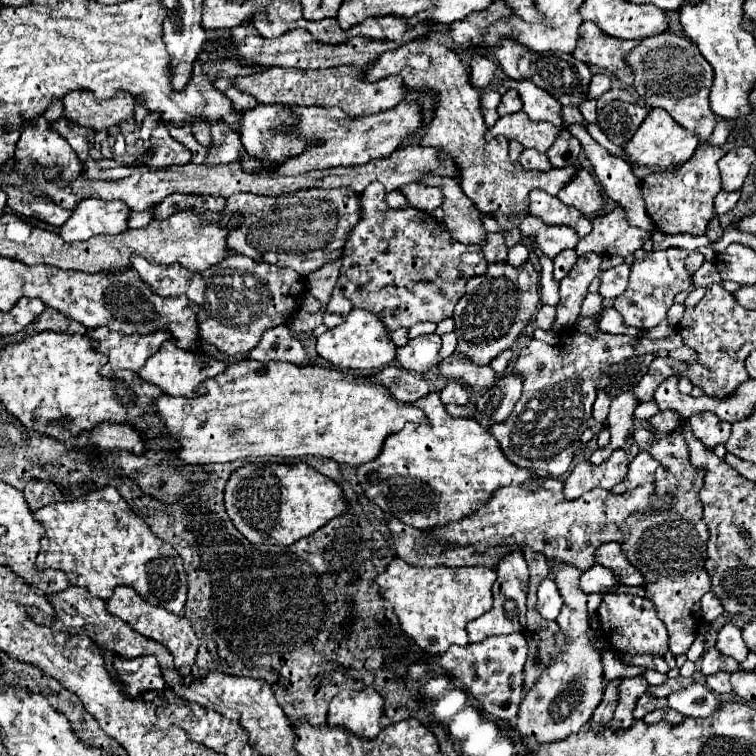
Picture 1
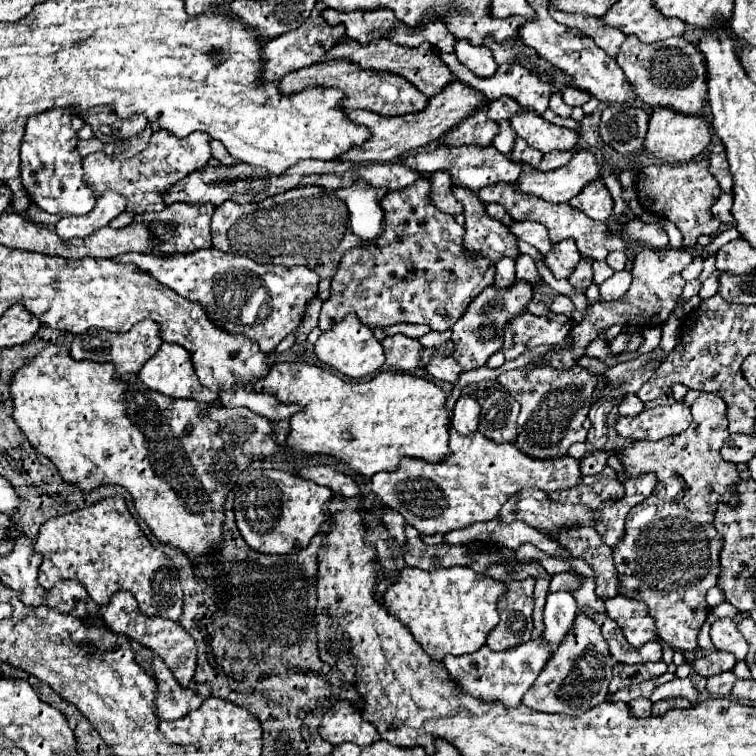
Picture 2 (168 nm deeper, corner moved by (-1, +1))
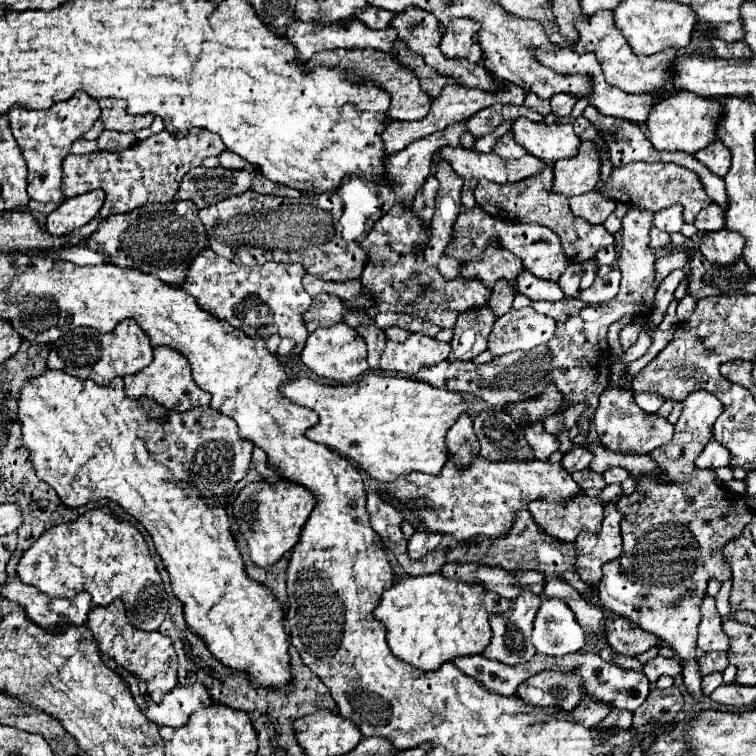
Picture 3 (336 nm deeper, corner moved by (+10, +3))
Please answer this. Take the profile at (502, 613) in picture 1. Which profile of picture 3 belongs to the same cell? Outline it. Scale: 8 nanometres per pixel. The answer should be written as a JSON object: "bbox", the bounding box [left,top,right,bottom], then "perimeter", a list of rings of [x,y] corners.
{"bbox":[484,591,540,663],"perimeter":[[[520,591],[520,595],[512,601],[512,607],[504,613],[492,613],[490,617],[490,625],[492,625],[492,641],[490,645],[484,649],[484,657],[490,659],[498,659],[502,663],[524,663],[528,659],[532,659],[532,655],[536,653],[534,645],[532,645],[532,621],[536,617],[536,611],[540,607],[540,597],[532,595],[530,591]]]}

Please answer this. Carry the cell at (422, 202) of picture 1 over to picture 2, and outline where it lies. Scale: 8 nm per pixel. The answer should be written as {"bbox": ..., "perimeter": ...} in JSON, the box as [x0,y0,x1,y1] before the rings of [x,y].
{"bbox":[431,171,463,217],"perimeter":[[[443,171],[433,173],[431,185],[433,185],[431,199],[437,209],[441,209],[443,213],[449,213],[453,217],[463,211],[463,205],[453,197],[453,181],[451,181],[451,177],[447,177],[447,173],[443,173]]]}

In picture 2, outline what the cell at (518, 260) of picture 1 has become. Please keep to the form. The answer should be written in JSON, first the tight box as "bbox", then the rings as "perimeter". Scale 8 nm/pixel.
{"bbox":[515,255,541,285],"perimeter":[[[521,255],[515,263],[517,263],[517,279],[531,281],[531,285],[537,285],[541,281],[537,265],[535,265],[535,261],[529,255]]]}

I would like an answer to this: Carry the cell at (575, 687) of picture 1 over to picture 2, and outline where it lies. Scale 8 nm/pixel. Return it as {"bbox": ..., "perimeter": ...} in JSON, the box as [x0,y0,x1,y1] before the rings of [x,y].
{"bbox":[523,613,613,715],"perimeter":[[[579,613],[567,639],[553,653],[551,661],[541,671],[541,675],[535,679],[533,687],[523,695],[523,705],[535,711],[543,711],[543,713],[581,715],[589,709],[589,705],[593,709],[607,699],[611,669],[613,669],[613,657],[609,655],[609,647],[599,627],[595,625],[595,621]]]}

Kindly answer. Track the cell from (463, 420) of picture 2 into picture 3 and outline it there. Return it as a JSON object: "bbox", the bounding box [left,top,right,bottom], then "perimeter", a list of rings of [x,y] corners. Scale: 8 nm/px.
{"bbox":[446,413,480,467],"perimeter":[[[462,413],[458,417],[458,421],[452,425],[452,429],[446,435],[446,445],[448,445],[450,453],[454,455],[454,461],[460,467],[466,467],[472,461],[470,455],[476,455],[480,445],[478,445],[478,439],[474,435],[474,429],[472,429],[470,415]]]}

